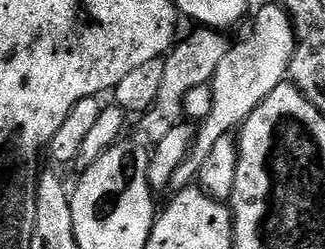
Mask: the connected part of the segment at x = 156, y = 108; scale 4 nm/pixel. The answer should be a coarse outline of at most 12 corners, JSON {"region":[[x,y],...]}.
{"region":[[197,25],[164,58],[143,115],[153,143],[185,121],[186,92],[209,85],[230,45]]}

